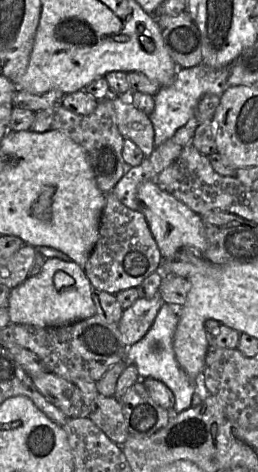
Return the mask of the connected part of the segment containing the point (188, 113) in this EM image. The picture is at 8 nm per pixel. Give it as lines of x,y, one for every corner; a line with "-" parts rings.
204,64
191,68
179,68
173,82
162,87
154,95
155,107
149,115
154,127
154,145
158,147
171,139
178,129
185,126
193,118
196,106
200,98
206,94
219,96
228,88
228,68
212,69

